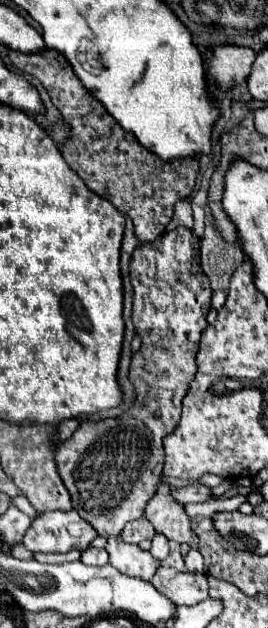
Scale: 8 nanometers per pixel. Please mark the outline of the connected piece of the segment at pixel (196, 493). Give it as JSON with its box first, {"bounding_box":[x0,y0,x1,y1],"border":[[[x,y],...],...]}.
{"bounding_box":[173,484,211,504],"border":[[[189,484],[185,488],[173,488],[173,498],[181,504],[189,504],[189,502],[205,502],[211,498],[211,488],[203,486],[203,484]]]}

